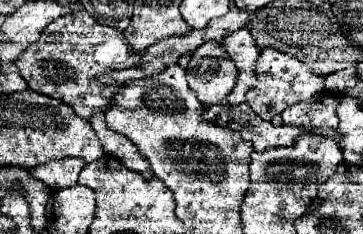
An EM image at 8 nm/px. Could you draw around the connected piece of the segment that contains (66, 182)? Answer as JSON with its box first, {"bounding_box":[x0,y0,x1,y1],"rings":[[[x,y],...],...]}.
{"bounding_box":[29,158,85,190],"rings":[[[64,158],[49,164],[39,164],[37,168],[29,168],[29,172],[33,172],[33,176],[37,176],[39,180],[45,180],[49,188],[59,190],[59,188],[75,186],[85,165],[81,158]]]}

